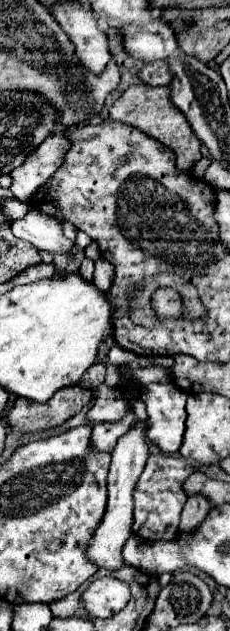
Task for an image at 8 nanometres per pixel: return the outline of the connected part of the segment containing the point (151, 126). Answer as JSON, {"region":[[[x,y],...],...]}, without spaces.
{"region":[[[144,82],[130,86],[110,108],[110,118],[136,126],[144,134],[156,138],[164,146],[172,148],[176,154],[176,164],[180,170],[192,168],[200,158],[200,140],[194,134],[192,126],[188,124],[186,116],[172,104],[170,100],[170,86],[144,86]]]}

